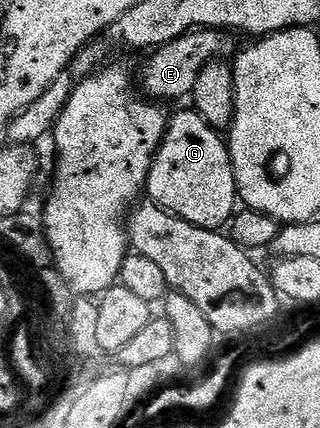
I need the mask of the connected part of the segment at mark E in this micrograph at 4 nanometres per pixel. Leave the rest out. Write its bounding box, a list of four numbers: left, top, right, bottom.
[143,29,237,101]

